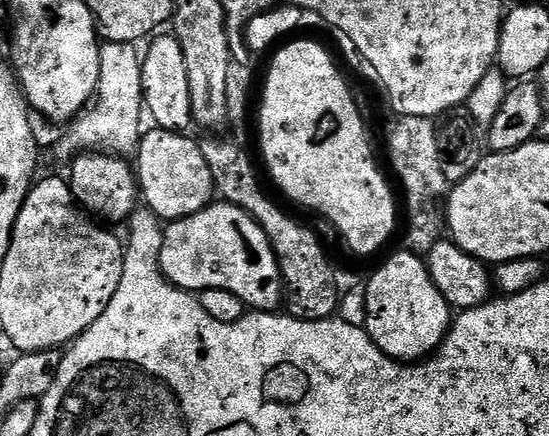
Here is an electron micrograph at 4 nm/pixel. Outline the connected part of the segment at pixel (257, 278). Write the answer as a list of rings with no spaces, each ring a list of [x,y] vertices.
[[[225,201],[211,202],[210,206],[192,213],[183,219],[173,220],[163,230],[164,245],[160,253],[158,264],[162,267],[162,274],[175,287],[191,293],[201,293],[208,289],[220,289],[232,293],[250,311],[279,310],[278,302],[284,299],[284,284],[282,274],[278,268],[278,258],[260,225],[244,209],[233,207]]]

